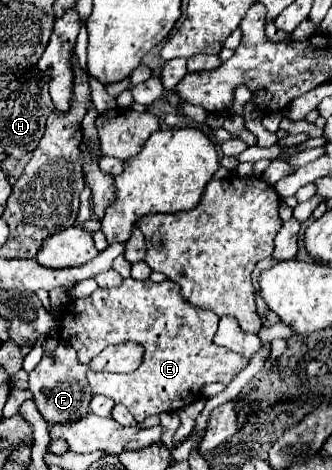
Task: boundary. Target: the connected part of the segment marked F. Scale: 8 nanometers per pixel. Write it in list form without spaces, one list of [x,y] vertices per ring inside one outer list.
[[[59,343],[59,347],[53,353],[45,353],[41,363],[29,373],[29,391],[33,393],[33,401],[39,413],[49,425],[65,425],[67,421],[79,421],[79,417],[85,417],[89,413],[93,393],[87,385],[87,369],[89,365],[77,361],[77,353],[71,345]]]

